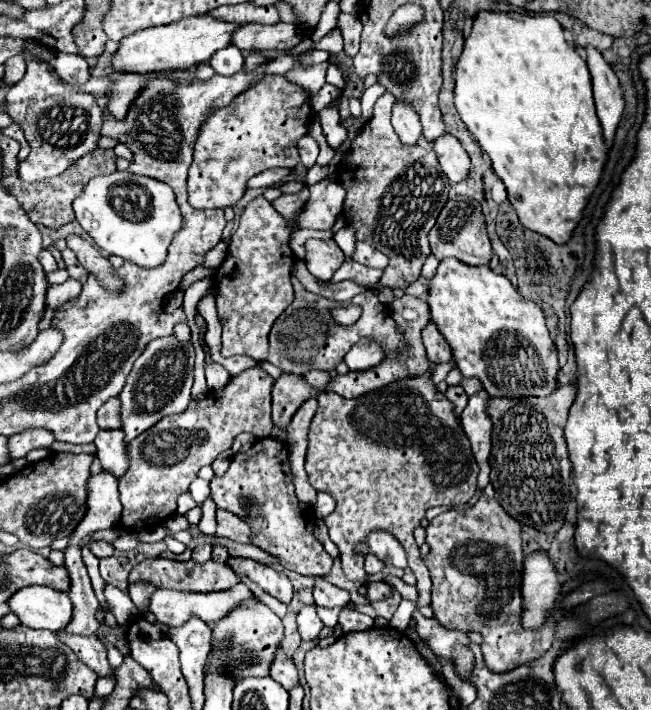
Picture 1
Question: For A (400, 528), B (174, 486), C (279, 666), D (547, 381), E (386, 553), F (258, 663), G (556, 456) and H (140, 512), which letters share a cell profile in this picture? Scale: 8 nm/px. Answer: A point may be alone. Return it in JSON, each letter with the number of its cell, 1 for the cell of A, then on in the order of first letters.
{"A":1,"B":2,"C":3,"D":4,"E":5,"F":6,"G":7,"H":2}

